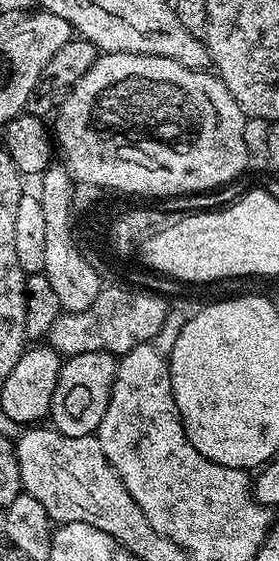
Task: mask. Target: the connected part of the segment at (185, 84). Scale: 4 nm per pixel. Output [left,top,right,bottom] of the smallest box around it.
[53,52,249,196]

